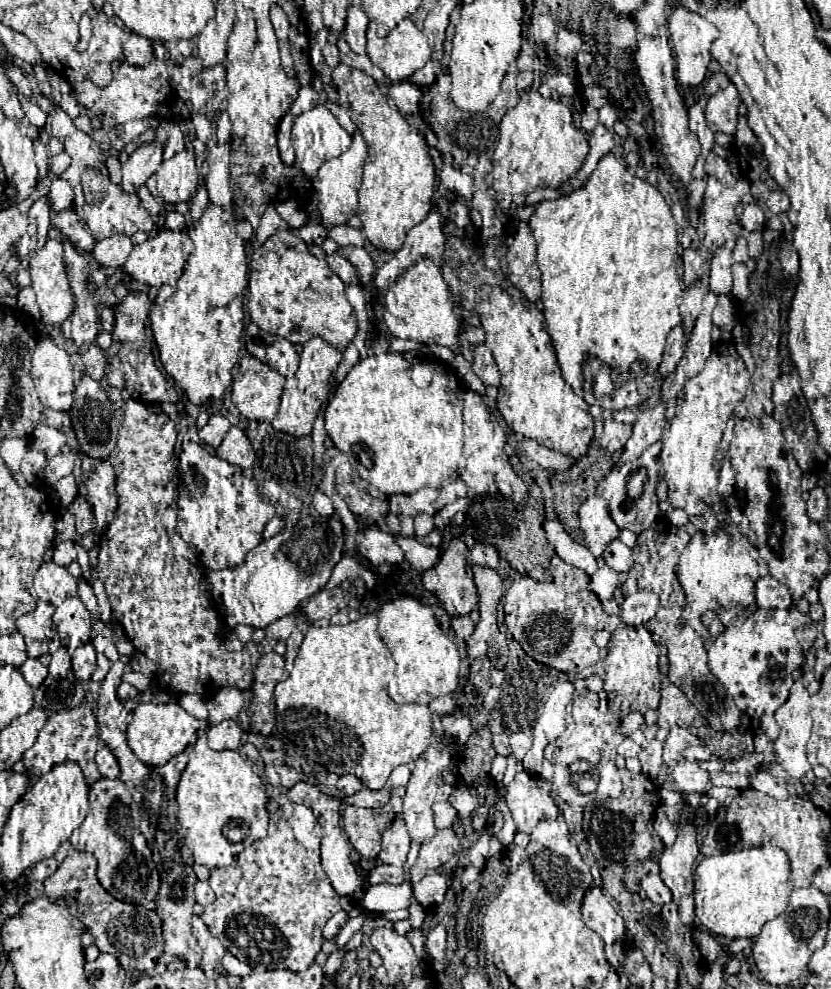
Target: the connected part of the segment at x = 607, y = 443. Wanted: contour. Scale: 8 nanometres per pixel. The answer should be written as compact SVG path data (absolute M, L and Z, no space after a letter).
M611 418L603 420L603 436L599 438L599 444L607 450L621 450L623 444L627 442L631 434L631 428L629 424L623 424L623 422L615 422Z

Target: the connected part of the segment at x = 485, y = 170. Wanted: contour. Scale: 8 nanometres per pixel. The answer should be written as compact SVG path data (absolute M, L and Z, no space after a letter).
M443 68L439 72L439 78L427 86L423 90L423 104L421 104L421 120L433 130L433 134L437 136L437 150L439 152L447 152L453 156L453 162L463 170L467 172L471 178L473 178L473 198L469 200L469 208L473 210L479 210L481 214L481 220L483 220L483 234L495 234L499 228L493 226L493 208L491 204L485 200L485 190L491 186L491 154L493 154L493 148L497 144L497 130L499 130L499 122L501 122L501 116L511 110L517 100L519 100L519 94L515 90L515 80L519 76L519 70L513 68L507 72L505 76L505 82L501 84L501 90L497 94L497 98L489 104L489 108L485 112L479 112L479 114L469 114L469 112L461 112L457 110L451 100L449 100L449 90L451 90L451 82L449 82L449 72Z

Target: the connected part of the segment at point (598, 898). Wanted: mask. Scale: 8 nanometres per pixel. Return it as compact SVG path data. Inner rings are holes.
M597 886L587 890L581 902L581 914L585 926L589 926L589 930L593 930L605 944L613 944L625 934L623 918L613 908L611 898Z

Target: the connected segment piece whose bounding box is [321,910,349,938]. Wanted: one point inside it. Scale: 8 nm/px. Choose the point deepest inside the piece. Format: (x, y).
(333, 926)

